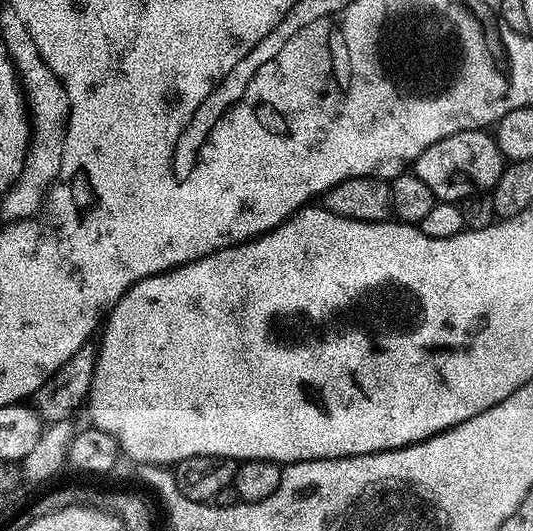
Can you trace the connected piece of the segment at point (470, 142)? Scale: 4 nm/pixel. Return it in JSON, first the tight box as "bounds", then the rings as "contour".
{"bounds":[413,129,505,203],"contour":[[[470,129],[469,131],[449,135],[437,143],[425,147],[425,151],[421,151],[421,155],[413,162],[415,177],[421,179],[421,183],[425,183],[425,187],[429,187],[429,191],[433,191],[436,202],[450,201],[458,203],[466,197],[474,197],[484,191],[490,191],[494,189],[497,179],[501,179],[504,168],[505,159],[497,147],[494,136],[490,132],[481,129]]]}

